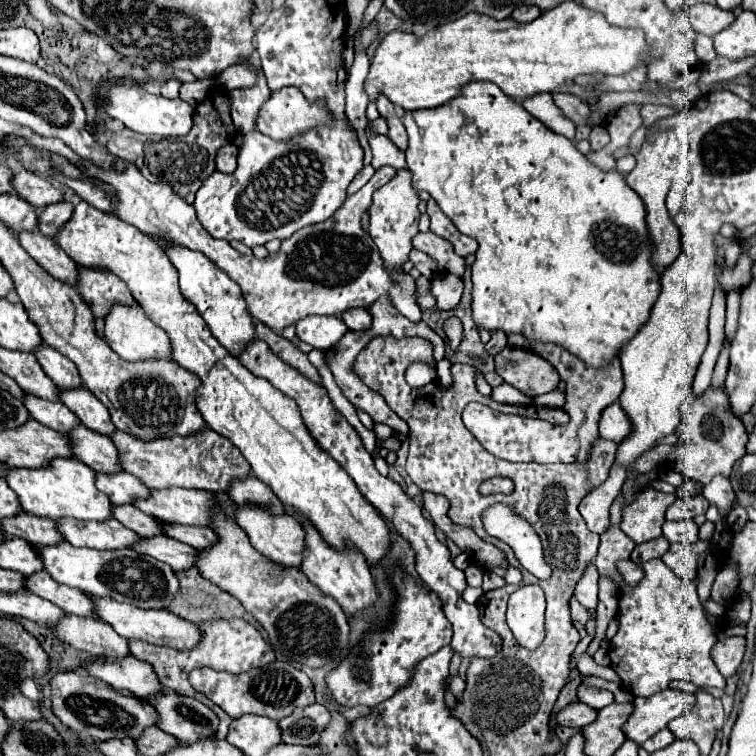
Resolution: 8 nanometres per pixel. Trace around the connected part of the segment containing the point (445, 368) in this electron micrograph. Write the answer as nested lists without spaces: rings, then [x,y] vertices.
[[[444,358],[437,362],[437,379],[439,383],[443,383],[443,387],[449,387],[451,384],[445,384],[445,382],[451,381],[451,378],[447,378],[447,372],[450,372],[451,363],[448,359]]]

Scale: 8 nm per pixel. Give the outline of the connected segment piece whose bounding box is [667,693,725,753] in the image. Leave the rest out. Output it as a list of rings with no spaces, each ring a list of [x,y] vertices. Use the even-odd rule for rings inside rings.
[[[697,693],[695,707],[685,711],[685,715],[673,719],[667,727],[673,731],[675,737],[689,739],[697,743],[701,753],[709,753],[711,745],[721,731],[725,721],[723,705],[719,699],[713,699],[707,693]]]

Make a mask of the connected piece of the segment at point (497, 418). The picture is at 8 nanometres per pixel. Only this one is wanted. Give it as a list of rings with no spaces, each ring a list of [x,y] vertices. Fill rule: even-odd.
[[[509,335],[511,347],[525,347],[531,351],[537,351],[537,355],[543,355],[561,375],[561,379],[567,383],[565,391],[565,409],[571,417],[571,421],[563,427],[551,425],[549,421],[537,421],[527,419],[519,415],[505,415],[499,411],[493,411],[491,407],[483,403],[469,403],[463,411],[463,423],[465,427],[479,439],[479,443],[493,453],[499,459],[505,461],[537,461],[537,463],[573,463],[573,461],[585,461],[591,449],[591,443],[599,437],[597,433],[597,421],[601,411],[617,401],[619,393],[623,391],[623,373],[619,359],[613,361],[609,369],[585,369],[581,361],[577,361],[569,351],[561,349],[559,345],[525,345],[521,337]]]

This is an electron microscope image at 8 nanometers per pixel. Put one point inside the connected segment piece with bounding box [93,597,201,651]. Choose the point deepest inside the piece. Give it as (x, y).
(159, 627)

